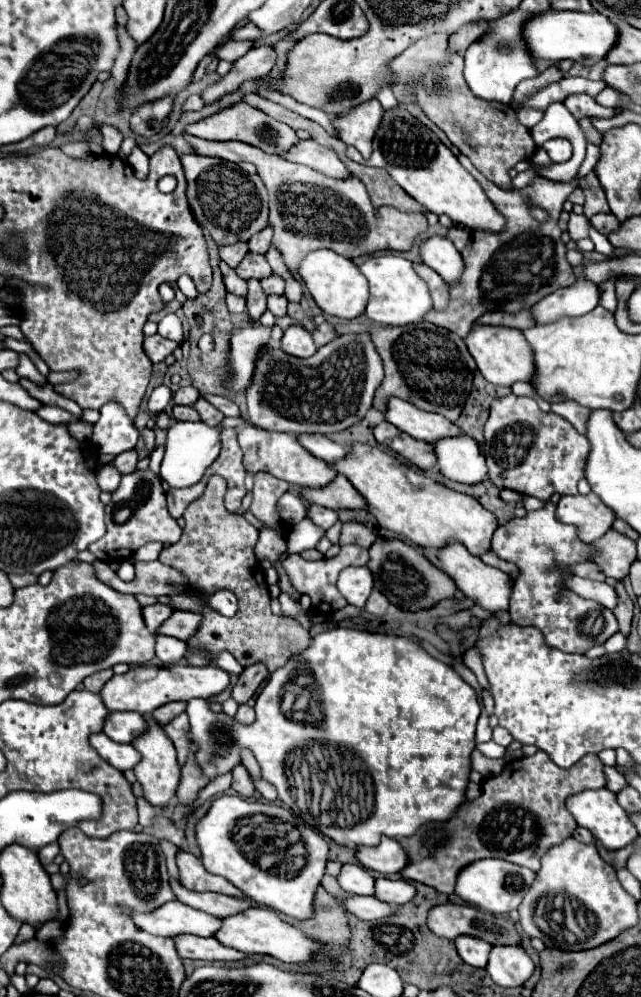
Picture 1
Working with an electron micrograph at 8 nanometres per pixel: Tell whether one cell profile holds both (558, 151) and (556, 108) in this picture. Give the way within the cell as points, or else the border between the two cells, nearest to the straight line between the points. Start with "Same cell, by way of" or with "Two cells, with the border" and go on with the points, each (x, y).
Two cells, with the border (543, 146), (547, 141), (549, 141), (549, 139), (554, 139), (555, 137), (569, 139), (573, 146), (572, 156)

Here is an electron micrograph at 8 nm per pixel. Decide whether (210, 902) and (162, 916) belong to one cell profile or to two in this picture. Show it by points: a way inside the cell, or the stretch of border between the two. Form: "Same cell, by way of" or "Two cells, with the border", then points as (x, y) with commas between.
Two cells, with the border (176, 900), (186, 903), (189, 907), (200, 909), (205, 911), (205, 913), (209, 913), (209, 915), (220, 918)

